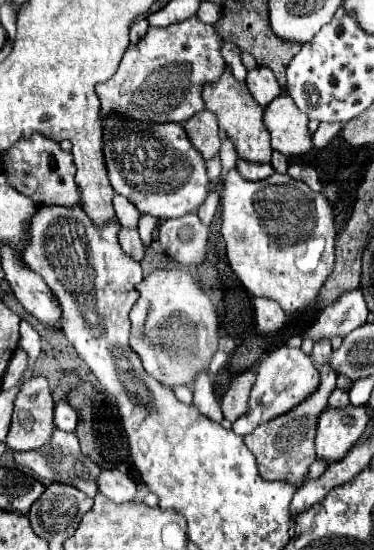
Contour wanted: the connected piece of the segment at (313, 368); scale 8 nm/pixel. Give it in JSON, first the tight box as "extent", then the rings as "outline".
{"extent":[233,346,321,436],"outline":[[[281,346],[273,350],[267,358],[263,358],[257,366],[257,376],[249,394],[249,410],[241,418],[233,422],[233,432],[239,436],[245,436],[253,432],[259,424],[269,422],[277,416],[287,414],[297,404],[301,404],[305,398],[309,398],[321,384],[321,372],[313,356],[305,354],[301,348],[289,348]]]}

